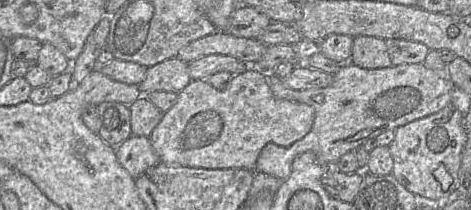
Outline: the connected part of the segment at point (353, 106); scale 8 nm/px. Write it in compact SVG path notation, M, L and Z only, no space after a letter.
M348 62L341 65L333 75L333 82L324 88L294 90L272 73L269 83L275 97L305 103L315 111L312 128L302 139L287 147L268 143L257 158L254 172L272 175L281 181L289 177L294 158L306 151L313 152L322 166L335 166L341 156L363 146L369 139L434 114L454 98L454 87L447 72L437 73L423 63L363 69Z

